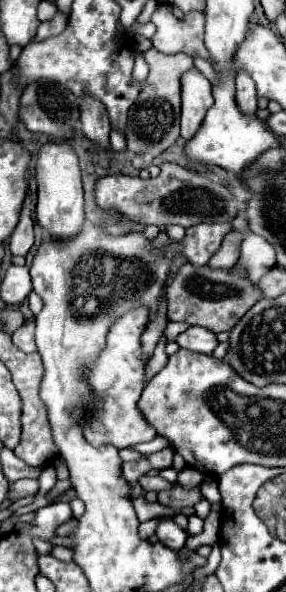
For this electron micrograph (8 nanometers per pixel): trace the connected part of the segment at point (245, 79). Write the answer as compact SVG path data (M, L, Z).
M238 74L236 76L236 104L240 108L242 114L246 116L254 116L258 106L256 106L256 90L254 90L254 82L248 74Z

